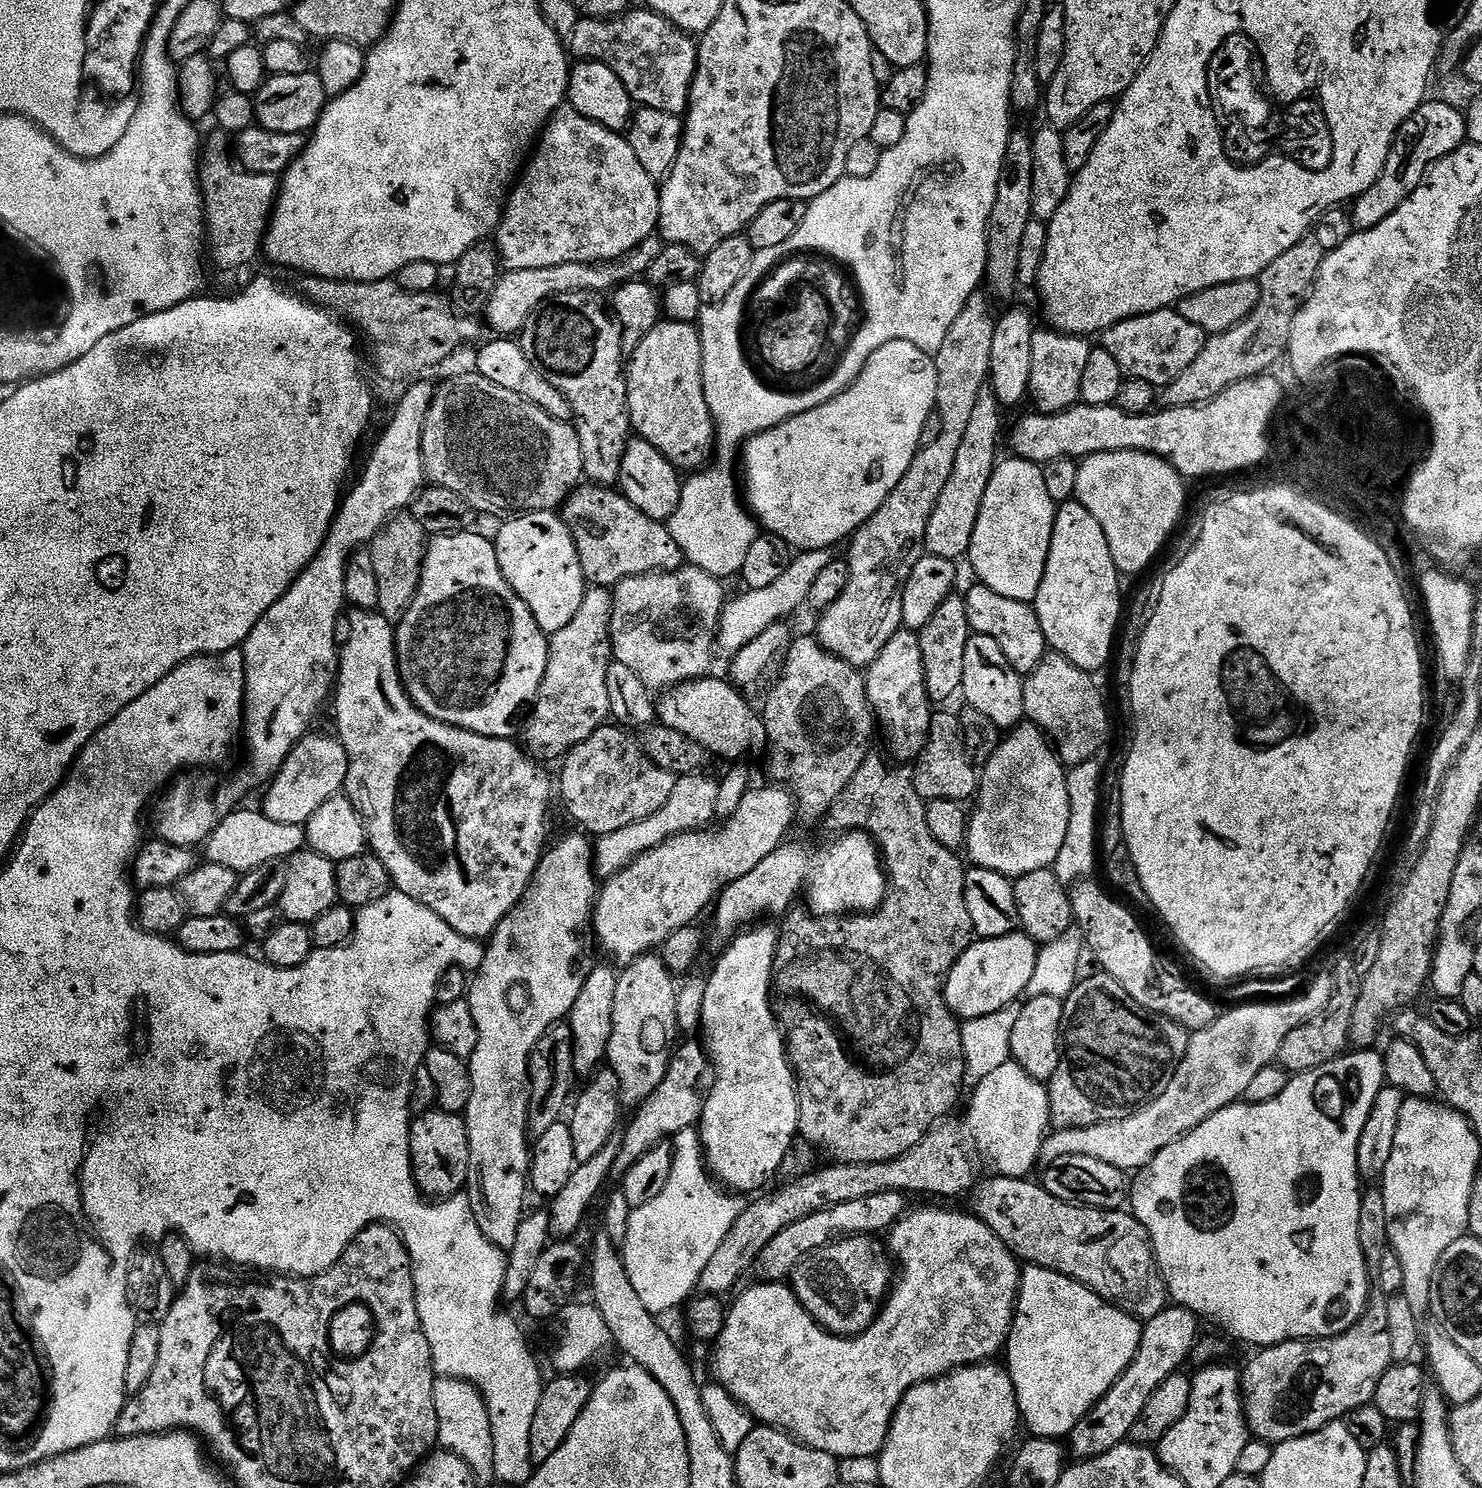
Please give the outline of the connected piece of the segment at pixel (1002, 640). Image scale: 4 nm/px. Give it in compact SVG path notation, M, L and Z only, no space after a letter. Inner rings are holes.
M976 582L973 585L973 588L962 596L969 629L977 636L994 638L1002 654L1006 654L1006 662L1010 662L1010 666L1014 666L1016 672L1033 672L1050 652L1035 607L1018 602L1014 598L1002 598L1002 594L994 594L994 590L990 590L985 584Z

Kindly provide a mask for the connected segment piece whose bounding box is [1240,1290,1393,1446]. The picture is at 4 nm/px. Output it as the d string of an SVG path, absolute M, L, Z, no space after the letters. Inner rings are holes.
M1373 1291L1362 1318L1341 1336L1311 1342L1287 1340L1285 1344L1261 1347L1240 1372L1240 1398L1249 1433L1275 1446L1322 1430L1335 1420L1343 1420L1355 1408L1372 1403L1378 1378L1393 1365L1386 1319L1388 1301L1383 1292Z

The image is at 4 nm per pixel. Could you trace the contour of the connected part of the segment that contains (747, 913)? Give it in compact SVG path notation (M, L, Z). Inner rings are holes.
M849 830L843 834L837 835L835 837L837 840L833 844L824 844L821 848L816 848L811 852L804 844L791 844L791 842L785 842L780 845L778 850L774 850L774 854L770 854L770 858L766 858L758 866L754 866L754 870L750 870L750 874L746 874L743 878L738 878L732 884L728 884L724 887L723 892L720 893L718 899L714 904L714 912L716 908L716 928L721 932L722 935L728 936L727 938L732 938L737 935L745 926L751 925L759 916L764 916L769 912L772 916L783 917L785 913L789 911L788 907L796 900L796 895L800 892L800 883L804 883L804 892L808 895L808 904L813 908L811 911L815 913L817 917L820 918L844 918L849 914L867 914L870 912L875 912L877 908L880 907L881 902L884 901L884 893L888 890L889 879L884 871L884 865L882 863L882 857L876 847L875 841L865 832L858 832L855 830Z

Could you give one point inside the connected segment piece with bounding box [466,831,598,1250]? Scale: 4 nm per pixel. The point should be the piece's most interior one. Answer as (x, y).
(533, 969)

